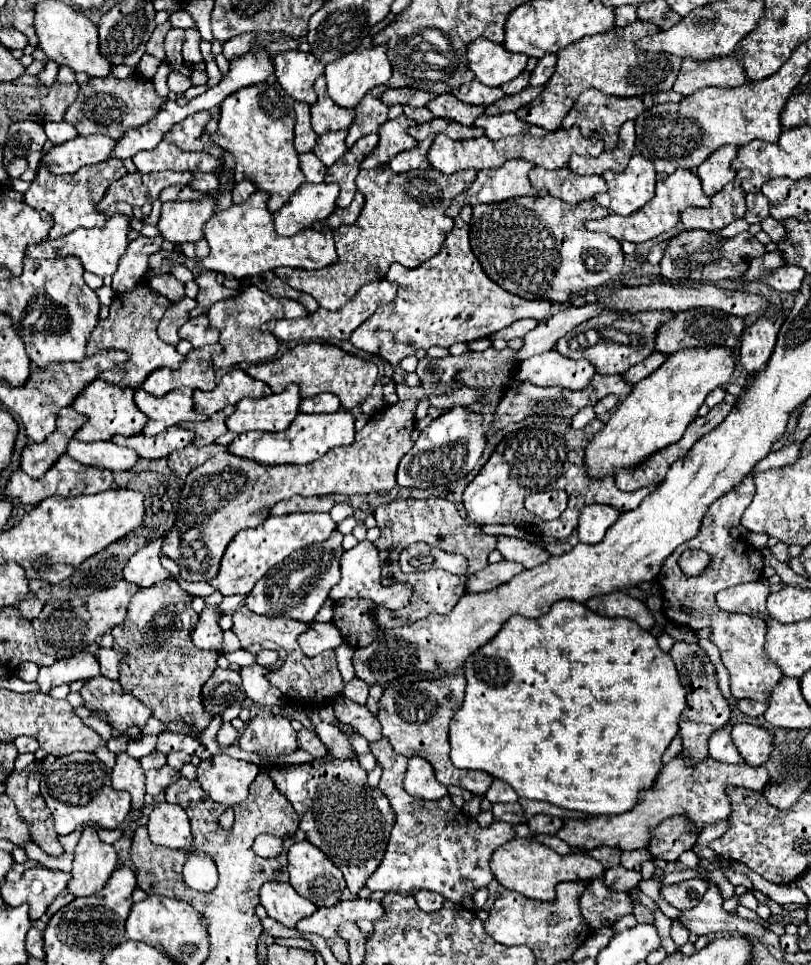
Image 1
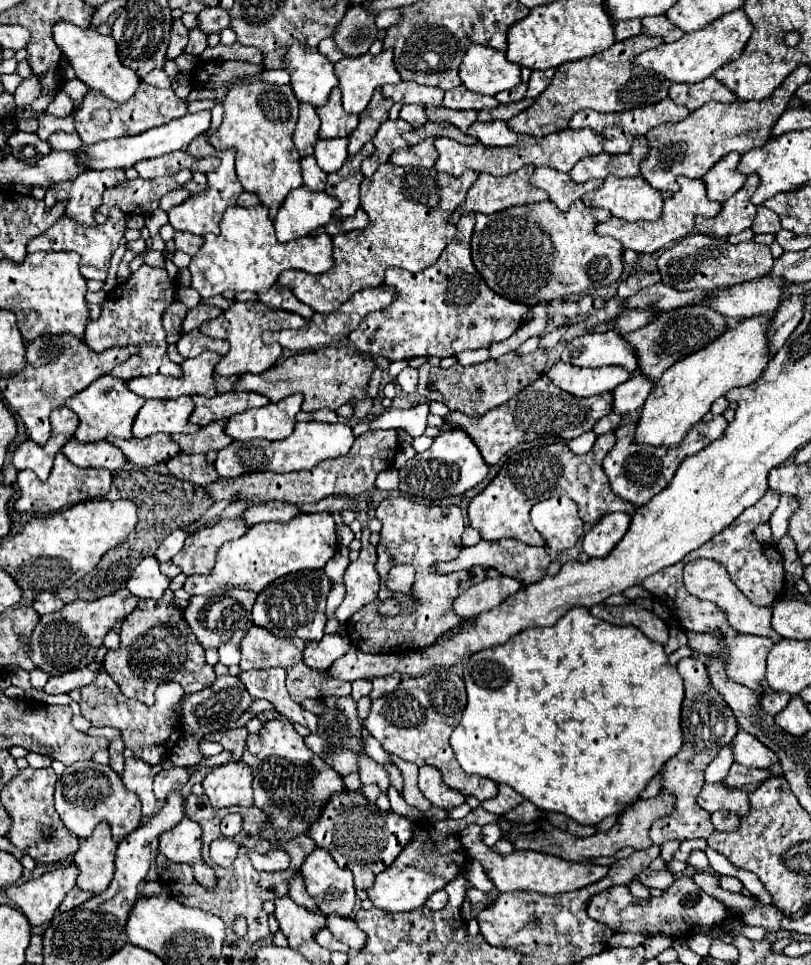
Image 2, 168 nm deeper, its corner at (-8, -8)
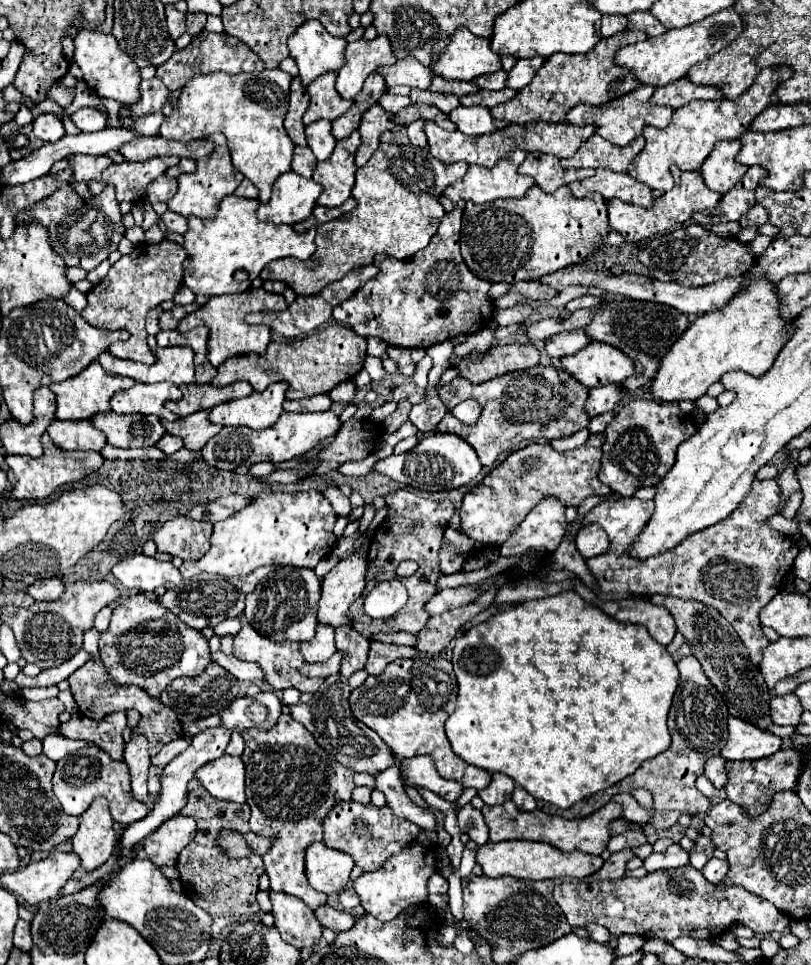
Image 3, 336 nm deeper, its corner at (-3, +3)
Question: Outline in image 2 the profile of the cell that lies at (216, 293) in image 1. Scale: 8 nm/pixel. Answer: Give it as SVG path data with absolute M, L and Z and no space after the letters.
M199 304L197 308L191 308L185 322L183 322L183 332L191 332L195 328L199 328L201 324L217 318L223 310L219 306L209 306L209 304Z

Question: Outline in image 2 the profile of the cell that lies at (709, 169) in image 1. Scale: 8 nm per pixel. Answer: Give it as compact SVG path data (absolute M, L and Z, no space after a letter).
M729 152L725 158L721 158L705 176L703 182L707 186L709 200L725 202L731 198L747 180L747 176L737 172L737 164L741 160L741 154Z

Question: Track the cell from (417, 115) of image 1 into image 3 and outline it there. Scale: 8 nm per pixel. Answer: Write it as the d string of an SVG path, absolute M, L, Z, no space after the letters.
M386 91L384 97L380 97L378 105L384 107L386 111L390 111L390 113L398 113L400 109L404 109L404 107L410 105L410 97L398 97L398 95L392 95L392 93Z

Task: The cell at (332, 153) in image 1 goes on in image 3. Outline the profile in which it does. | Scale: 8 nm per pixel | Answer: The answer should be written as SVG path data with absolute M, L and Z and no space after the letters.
M324 119L306 125L306 139L308 139L308 147L312 149L318 161L326 161L336 147L336 139L330 131L330 123Z

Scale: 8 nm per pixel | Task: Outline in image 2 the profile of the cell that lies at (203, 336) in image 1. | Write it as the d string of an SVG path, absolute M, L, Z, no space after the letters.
M193 330L193 332L187 332L181 336L181 340L177 342L177 350L185 358L195 358L205 350L215 350L219 354L225 354L229 350L229 342L207 338L207 336L201 336L199 330Z

